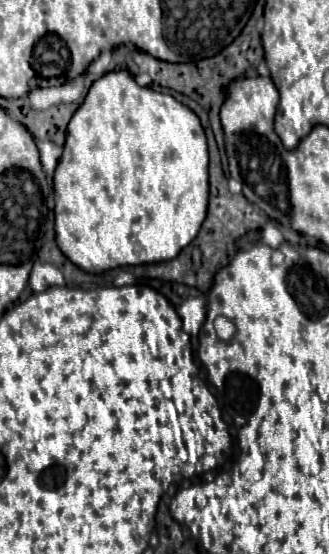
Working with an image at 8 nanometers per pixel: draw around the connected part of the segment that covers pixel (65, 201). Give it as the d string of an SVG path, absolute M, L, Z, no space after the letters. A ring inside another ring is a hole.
M126 70L106 72L102 78L98 78L90 86L82 106L74 112L72 120L68 122L64 154L54 172L54 200L56 200L54 214L56 214L58 248L76 266L80 266L86 272L100 274L104 270L118 268L118 266L138 266L138 264L164 262L164 260L174 258L184 246L188 246L196 238L196 234L206 218L206 208L208 208L208 146L206 146L206 136L204 136L198 116L190 108L186 108L184 104L174 100L170 94L162 94L162 92L154 92L152 88L138 86L134 82L134 78L130 76L130 72L126 72Z

